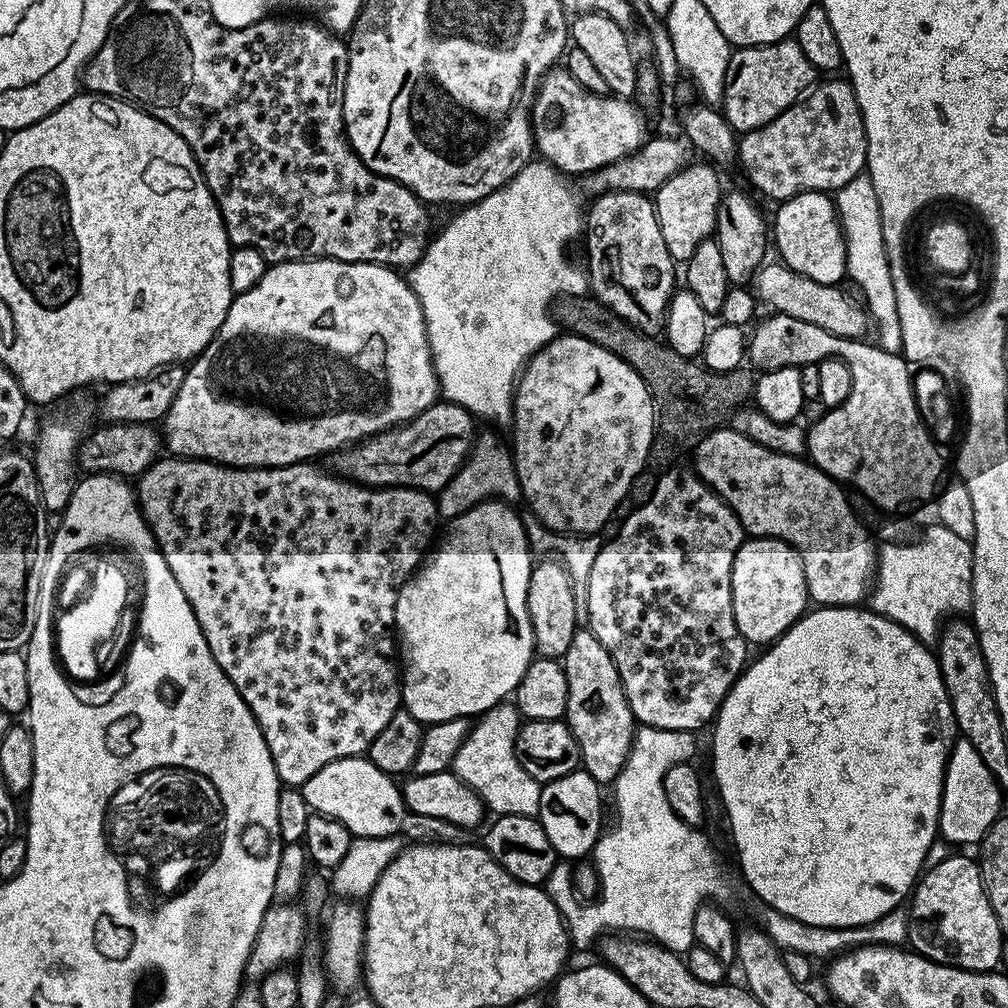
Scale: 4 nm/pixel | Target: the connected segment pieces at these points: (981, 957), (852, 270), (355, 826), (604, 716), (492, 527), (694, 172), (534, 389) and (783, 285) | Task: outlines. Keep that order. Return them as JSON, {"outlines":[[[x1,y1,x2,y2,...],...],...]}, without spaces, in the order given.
{"outlines":[[[949,854,941,864,931,865,919,877,910,896,907,943,921,956,935,964,948,964,951,968,965,968,967,972,990,972,1001,967,1000,955,1004,952,1005,933,998,926,998,918,988,901,980,866,968,856]],[[861,174,854,177,846,186,835,193,836,214,840,218,840,228,844,232,847,279,853,280,864,291,868,299,867,311,871,319,880,327,879,347,888,352,899,353,902,349,902,326,898,322,898,302,894,302,894,282,890,278,890,266,886,246,882,238,882,218,878,206,878,194,874,190,871,176]],[[366,756,335,759,308,778,300,789,313,813,342,822,353,837,396,836,406,822,407,839,413,843,465,843,468,838,467,829,445,819,409,814,399,783]],[[577,630,570,650,562,657,564,673,568,679,568,710,566,722,580,747,580,763,602,786,611,785,622,770,638,727,618,670,602,642,587,630]],[[483,500,478,506,466,510,466,514,457,516,455,520,451,521,449,528,452,529,449,530,448,537,444,540,444,548,438,549,439,547,437,547,427,557,423,567,413,572,400,588,396,599,396,631,398,633,398,652,402,657,402,704,414,719,420,721,421,725,437,724,459,716,479,717,490,711,496,704,507,701,515,693,522,674,526,674,526,670,532,665,536,643,534,642,532,619,526,606,526,594,534,563,534,553,528,546,528,535,524,529,521,513,516,513,512,508,515,507,509,506,503,500]],[[689,163,654,194,662,239,666,242,666,250,670,250,672,259,677,262,688,260,690,254,694,254,698,242,709,239,716,231,716,215,722,199,720,176,711,163,700,163,702,164]],[[557,334,546,346,542,346,533,354,528,363,525,364,523,372,518,377,518,383,514,388,514,399,512,401,512,444,510,451,512,459,516,461,516,476,520,479,520,491,523,499,528,499,531,515,537,516,546,527,554,532,565,534,596,534,600,527,611,518,616,512,616,507,624,500,624,495,632,488,632,483,636,480,636,475,643,470,644,464,649,463,648,451,652,445,652,437,656,435,656,405,652,402,652,396,648,392,646,382,642,382,635,370,626,366,622,358,610,354,602,346,594,346,581,336,571,334]],[[765,262,756,269,751,281,750,288,754,293,757,301,761,305,769,304,771,311,773,313,779,314,781,316,789,316,790,318,798,318,802,322,810,322,814,326,822,326,822,330,830,330,830,334,835,336,847,336,849,338,860,338,865,334,864,331,867,330,868,324,870,328,870,316,863,307,860,308,847,296,844,292,839,292,841,289,839,287,833,286,831,284,819,284,814,282,810,278,806,278,802,274,798,274,794,270,790,270,783,264,783,262,775,262,776,264,771,264,771,262]]]}

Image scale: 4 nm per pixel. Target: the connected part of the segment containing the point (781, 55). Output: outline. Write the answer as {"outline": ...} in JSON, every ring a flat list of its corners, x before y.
{"outline":[[785,38,763,46,737,47,724,79,722,111,726,122,737,134,766,126,766,122,778,118,782,110,805,95,806,89,817,79,815,76,818,76,817,69,813,68,806,54,802,54,795,39]]}

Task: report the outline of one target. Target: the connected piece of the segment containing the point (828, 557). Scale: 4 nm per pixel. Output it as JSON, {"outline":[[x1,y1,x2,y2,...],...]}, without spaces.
{"outline":[[721,426,708,435,701,436,694,449,695,456,696,475,727,502,749,537,781,540,800,553,806,574,808,598,813,605,856,606,869,595,876,574,877,541,874,536,872,541,871,534,860,525,860,520,848,501,849,493,827,472,799,456,766,450,766,446,746,438,746,434,738,434,731,426]]}

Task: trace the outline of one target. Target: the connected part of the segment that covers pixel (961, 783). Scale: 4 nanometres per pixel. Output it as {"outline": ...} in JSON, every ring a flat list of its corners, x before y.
{"outline":[[957,739,952,745,952,752,948,756,948,765,944,771,939,835,952,846,955,844,979,845,984,835,990,830,990,826,1002,815,1000,795,1002,795,1002,789,997,784,994,774,986,770,986,762,982,762,978,750,974,750,974,746,970,746,968,740]]}

